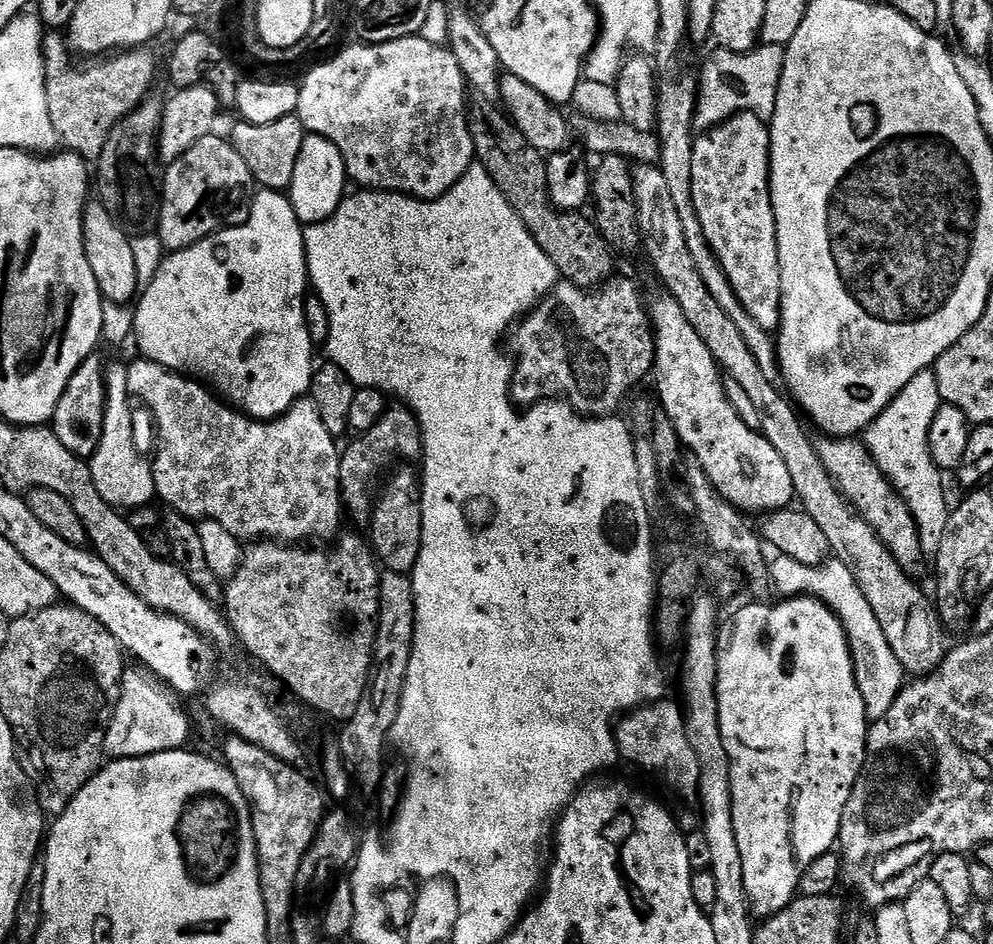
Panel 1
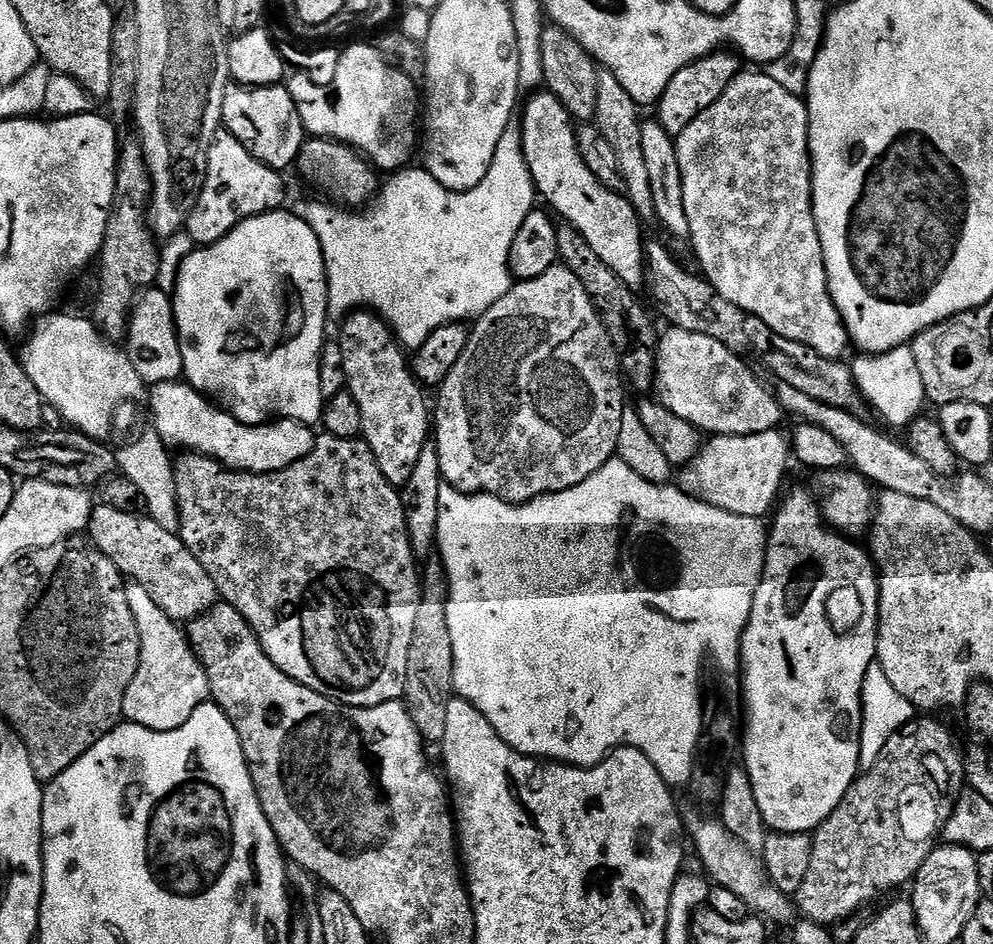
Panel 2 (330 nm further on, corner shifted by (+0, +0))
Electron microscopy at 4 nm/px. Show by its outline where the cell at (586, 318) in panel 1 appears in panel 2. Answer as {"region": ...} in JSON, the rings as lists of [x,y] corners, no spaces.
{"region":[[[556,263],[546,274],[538,274],[538,278],[521,280],[513,283],[512,289],[490,310],[479,317],[471,325],[466,350],[462,350],[462,358],[450,370],[450,378],[438,389],[440,401],[434,404],[434,443],[438,450],[440,475],[443,483],[449,488],[457,488],[460,492],[497,496],[508,504],[525,504],[539,496],[549,496],[551,492],[570,490],[578,486],[578,482],[586,482],[590,474],[602,470],[606,462],[616,456],[618,446],[618,430],[622,430],[622,414],[626,407],[624,401],[625,381],[620,371],[620,356],[612,345],[606,326],[600,321],[590,294],[578,282],[578,278],[563,263]]]}

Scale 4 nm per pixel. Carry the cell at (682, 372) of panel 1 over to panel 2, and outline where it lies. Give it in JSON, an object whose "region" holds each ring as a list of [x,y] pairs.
{"region":[[[547,90],[537,91],[533,96],[536,97],[524,108],[520,146],[526,154],[526,166],[530,166],[537,193],[557,217],[568,219],[565,221],[590,242],[590,250],[594,250],[594,254],[598,254],[598,258],[602,258],[602,262],[606,262],[628,288],[643,289],[646,284],[646,236],[640,233],[640,217],[632,209],[627,196],[611,192],[594,178],[578,150],[574,117],[564,109],[559,98]]]}

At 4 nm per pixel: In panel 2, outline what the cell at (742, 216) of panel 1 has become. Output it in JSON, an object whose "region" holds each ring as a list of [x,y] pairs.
{"region":[[[741,71],[730,82],[725,93],[704,113],[698,114],[680,136],[675,137],[678,170],[682,170],[682,202],[686,206],[687,239],[692,240],[692,248],[696,251],[696,260],[700,263],[701,270],[699,271],[703,279],[714,286],[714,290],[722,299],[762,318],[762,322],[766,322],[770,330],[782,334],[786,339],[810,346],[822,358],[839,360],[845,355],[843,352],[850,348],[850,341],[844,319],[840,317],[840,312],[832,301],[826,274],[826,262],[822,254],[822,242],[818,238],[818,226],[814,222],[812,159],[808,149],[808,106],[801,97],[790,94],[790,90],[785,90],[783,86],[778,86],[778,82],[774,82],[774,78],[770,78],[767,71],[752,71],[756,72]]]}

